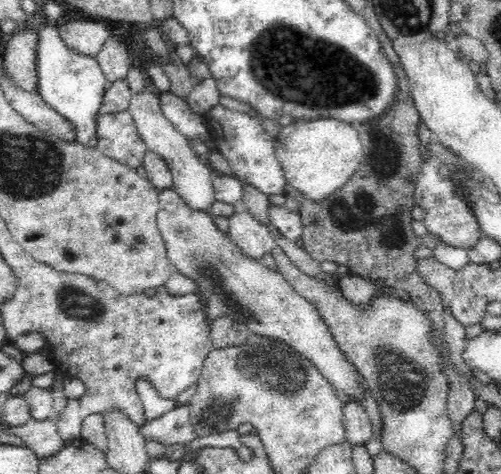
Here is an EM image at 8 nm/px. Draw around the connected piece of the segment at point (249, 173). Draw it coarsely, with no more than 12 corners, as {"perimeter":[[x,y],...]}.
{"perimeter":[[205,113],[239,179],[285,195],[275,139],[259,117]]}

